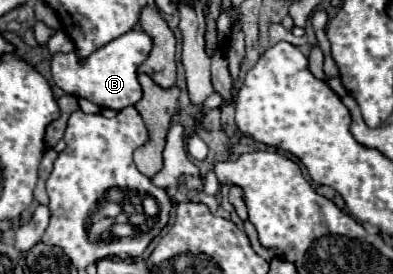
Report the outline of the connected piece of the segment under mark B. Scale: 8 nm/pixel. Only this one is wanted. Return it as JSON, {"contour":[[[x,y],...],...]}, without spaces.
{"contour":[[[129,31],[97,49],[83,65],[77,61],[75,53],[57,53],[51,61],[53,79],[69,95],[79,95],[99,107],[119,111],[121,107],[135,105],[143,97],[143,89],[137,81],[137,69],[149,57],[151,49],[153,39],[145,31]]]}

